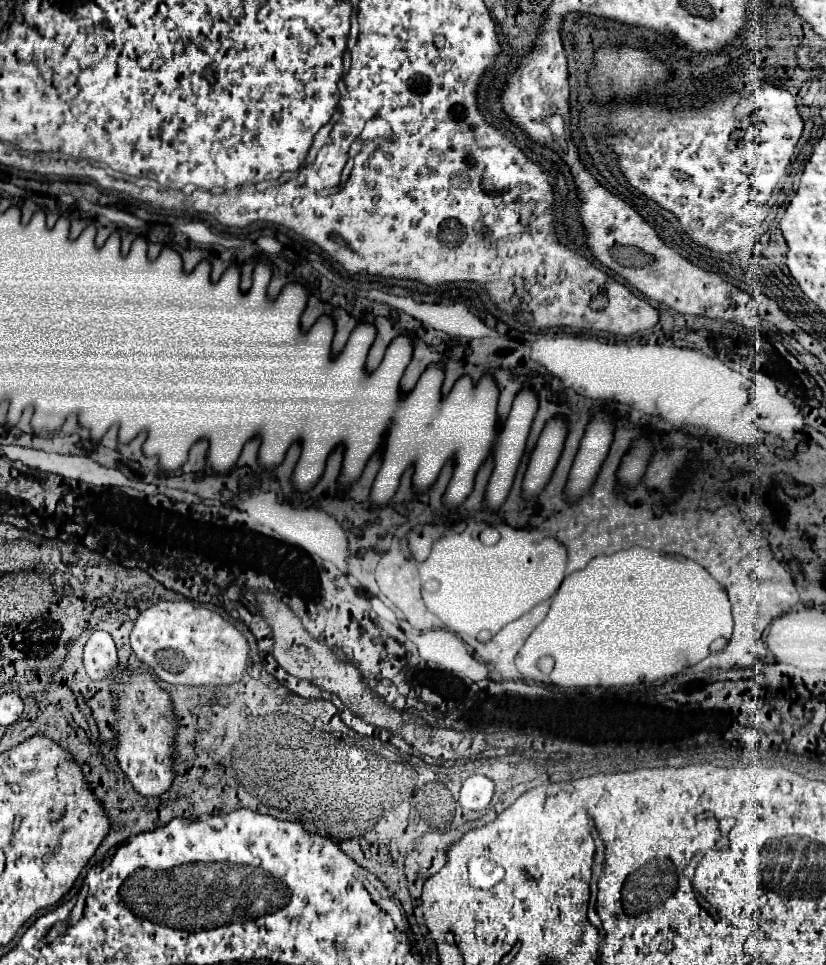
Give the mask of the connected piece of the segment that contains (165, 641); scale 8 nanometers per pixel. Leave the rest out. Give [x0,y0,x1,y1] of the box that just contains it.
[130,602,248,684]

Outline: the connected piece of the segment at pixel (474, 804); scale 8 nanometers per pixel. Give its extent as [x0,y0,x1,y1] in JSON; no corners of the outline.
[458,776,494,810]

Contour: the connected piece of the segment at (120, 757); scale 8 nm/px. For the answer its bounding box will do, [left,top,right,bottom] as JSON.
[114,674,176,796]

